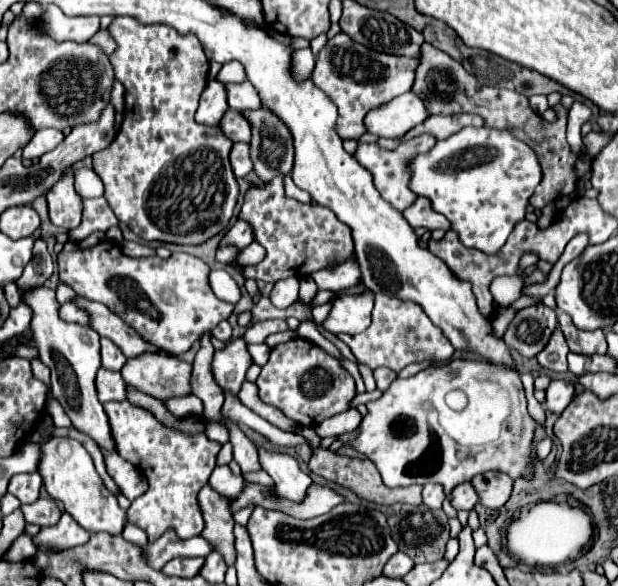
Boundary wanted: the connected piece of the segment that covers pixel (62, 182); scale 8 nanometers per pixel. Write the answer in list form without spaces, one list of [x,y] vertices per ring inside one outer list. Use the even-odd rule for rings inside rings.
[[[68,168],[46,192],[50,222],[64,230],[74,230],[82,222],[82,196],[74,190],[74,170]]]

